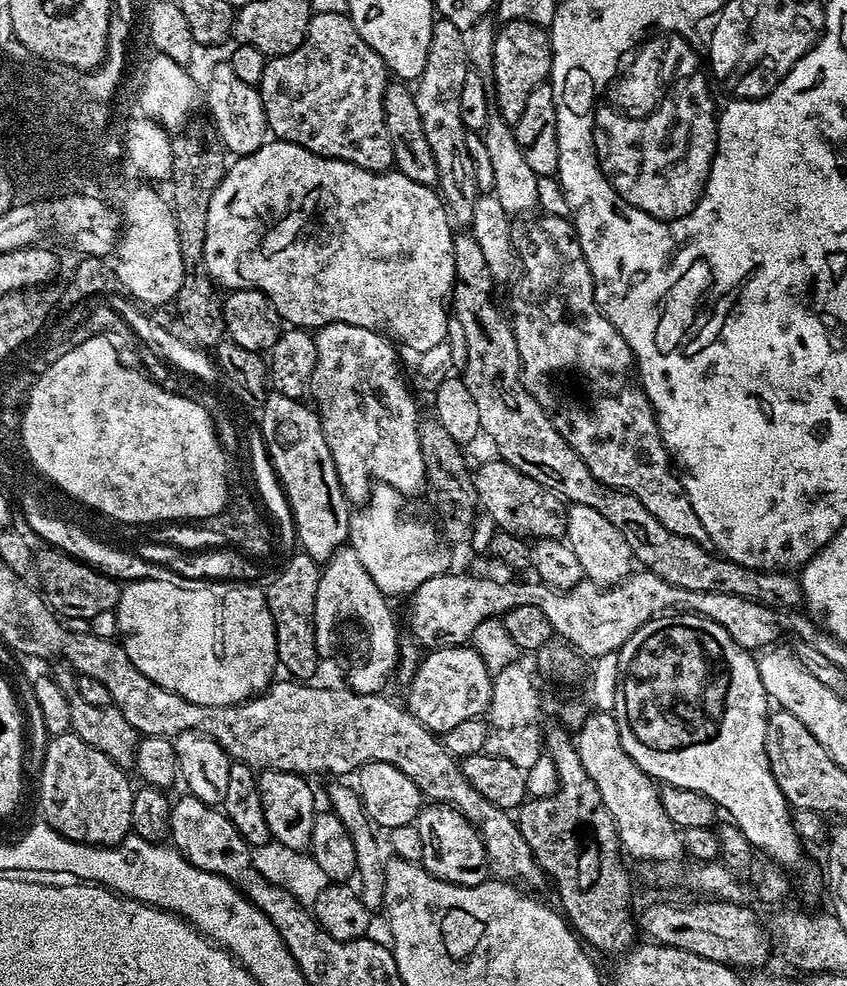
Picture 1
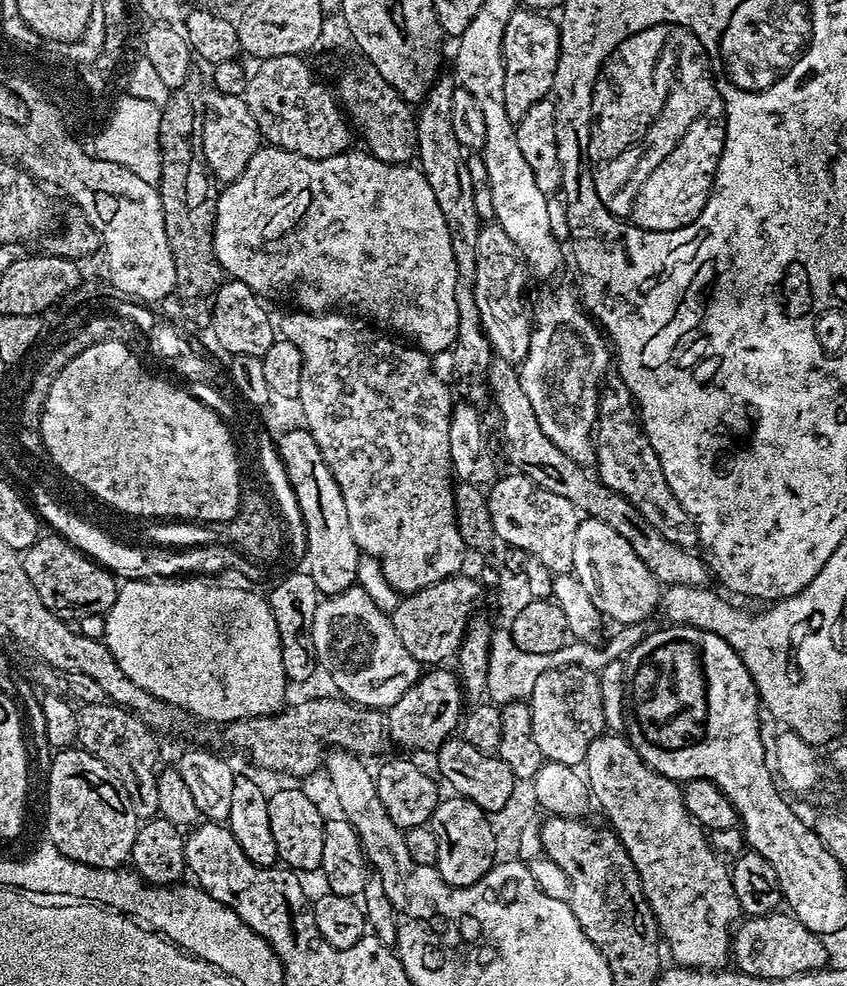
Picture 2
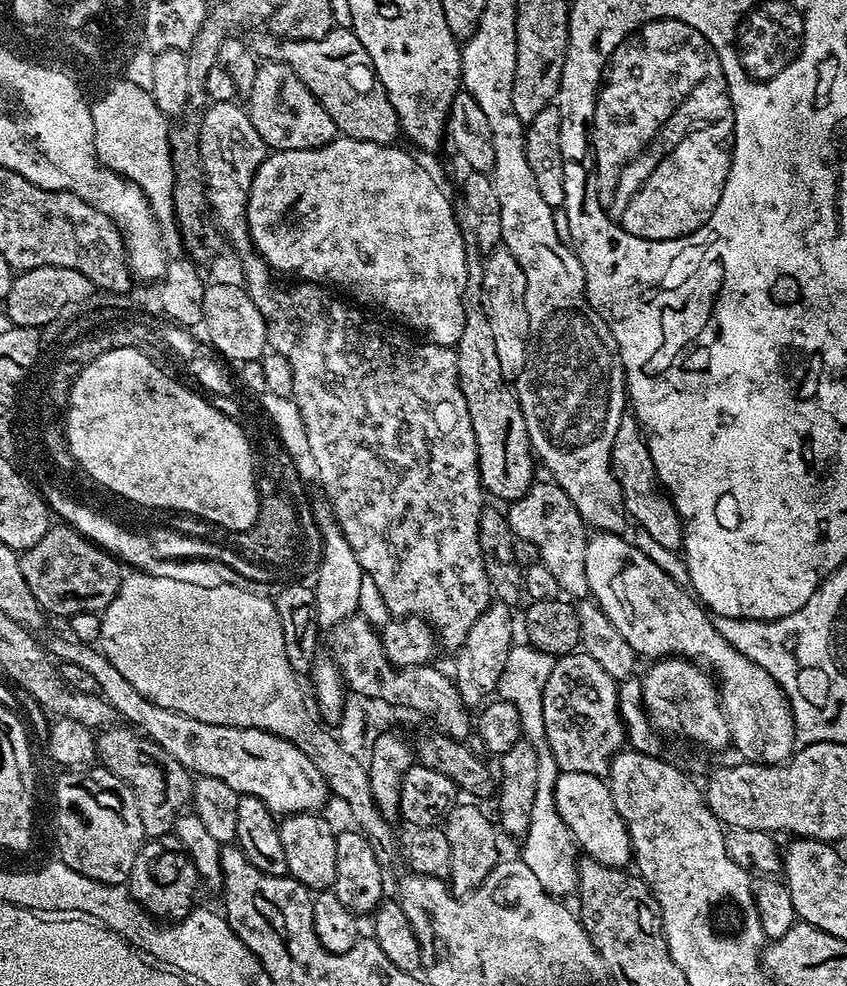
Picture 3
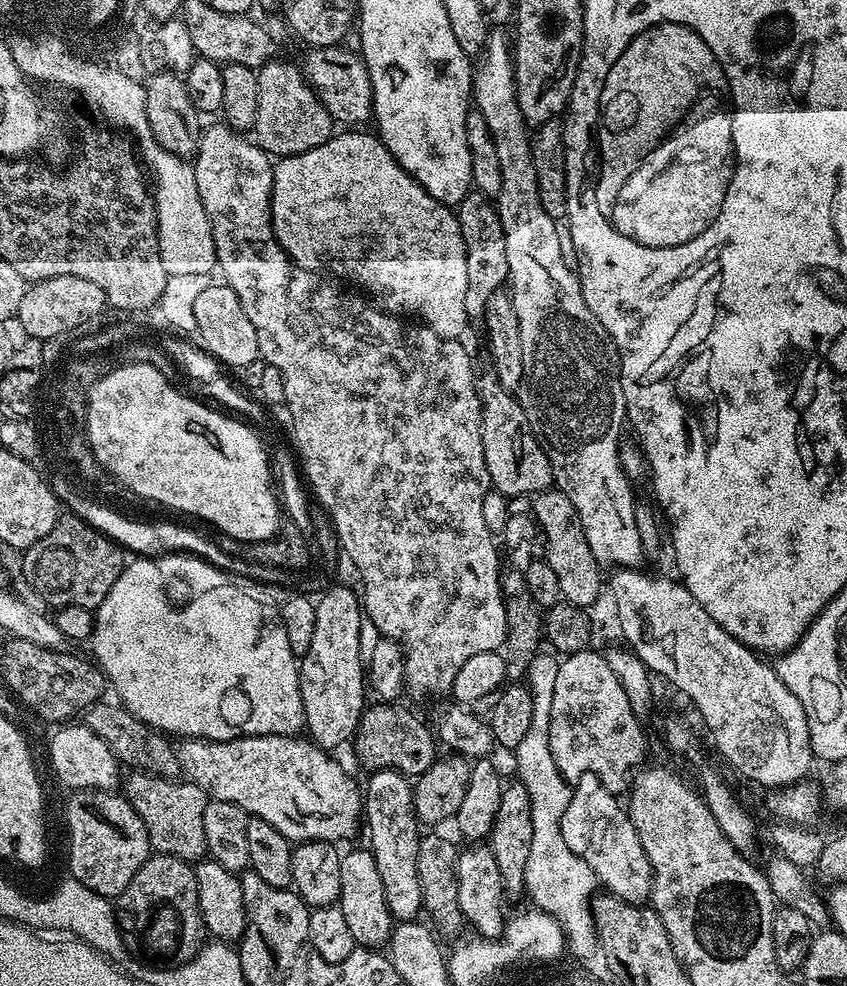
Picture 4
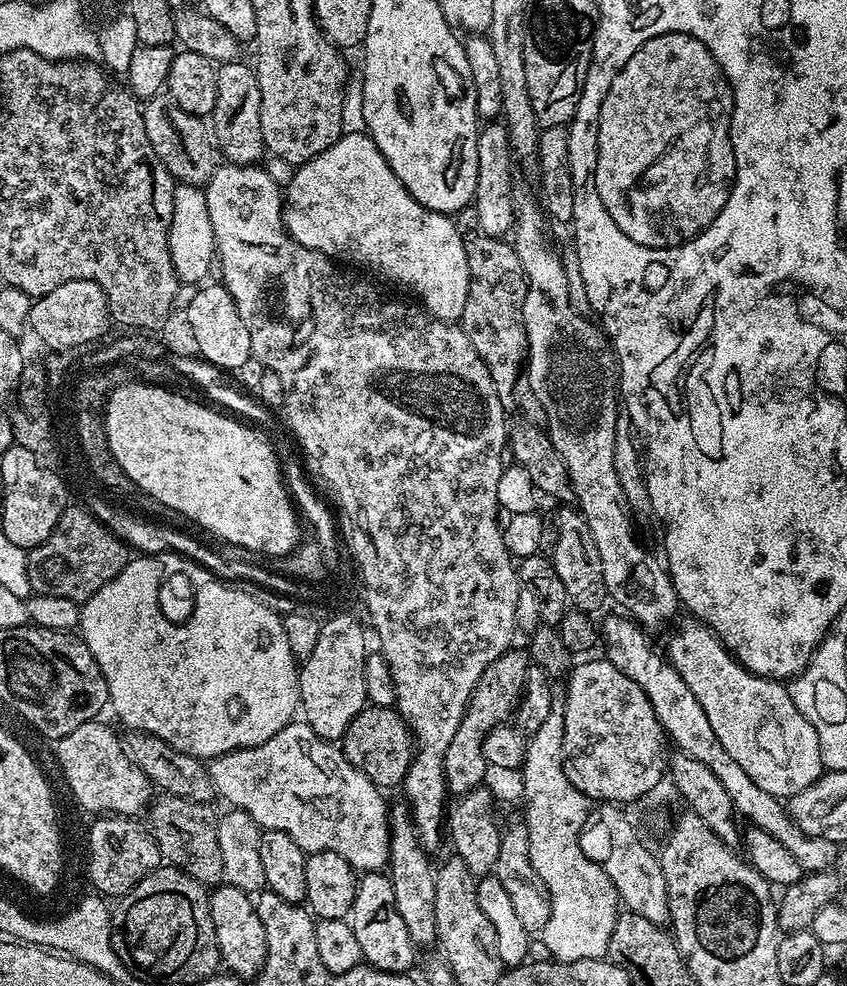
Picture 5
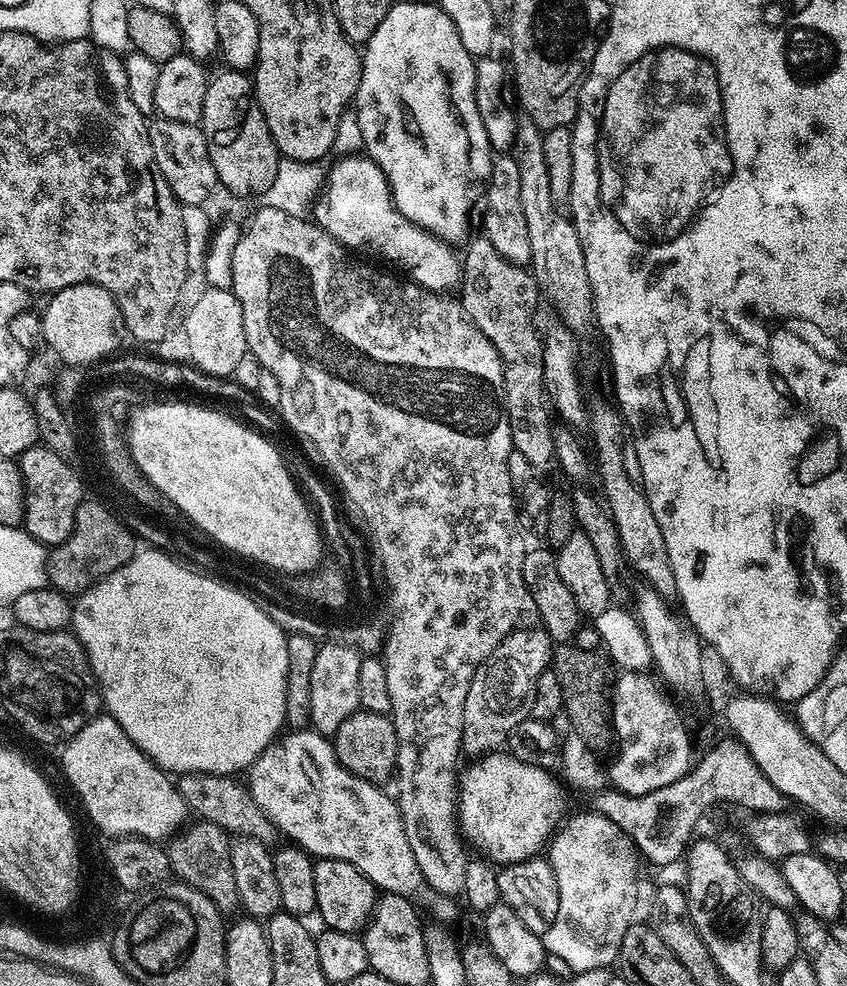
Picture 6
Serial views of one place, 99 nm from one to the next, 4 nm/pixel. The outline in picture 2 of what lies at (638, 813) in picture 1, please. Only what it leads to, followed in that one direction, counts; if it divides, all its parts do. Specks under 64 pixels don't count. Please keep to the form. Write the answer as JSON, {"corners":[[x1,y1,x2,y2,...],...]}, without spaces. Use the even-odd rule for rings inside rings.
{"corners":[[605,734,590,744,587,768,586,779,595,803,608,815,607,823,638,870,644,896,656,916,667,951,669,948,676,959,673,961,682,968,723,969,730,960,734,925,742,916,738,894,734,894,729,865,717,855,705,829,686,810,681,785,654,771,620,734]]}

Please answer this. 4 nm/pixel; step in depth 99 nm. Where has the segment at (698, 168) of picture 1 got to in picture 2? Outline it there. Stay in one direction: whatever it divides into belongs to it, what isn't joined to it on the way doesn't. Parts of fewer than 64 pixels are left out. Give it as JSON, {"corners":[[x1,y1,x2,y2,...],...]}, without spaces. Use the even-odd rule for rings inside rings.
{"corners":[[694,128,686,142,676,150,674,156,668,158,668,166,660,166,658,172,641,184,636,184,630,196,630,220,638,228,645,228,647,232,669,232,690,226,700,217,706,202,712,193,712,183,718,170,718,162,722,158,724,139,728,128]]}

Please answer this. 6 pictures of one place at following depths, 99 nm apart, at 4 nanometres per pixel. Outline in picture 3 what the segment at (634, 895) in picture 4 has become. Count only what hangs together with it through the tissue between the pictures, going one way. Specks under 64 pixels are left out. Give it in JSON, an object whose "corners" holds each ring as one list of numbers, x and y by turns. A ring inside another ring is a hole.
{"corners":[[561,772,554,786,554,802,562,822,566,822,572,839,587,859,602,862,602,866,622,869,627,869,633,863,628,824,622,822,622,814,618,814,614,806,612,791,601,777]]}

